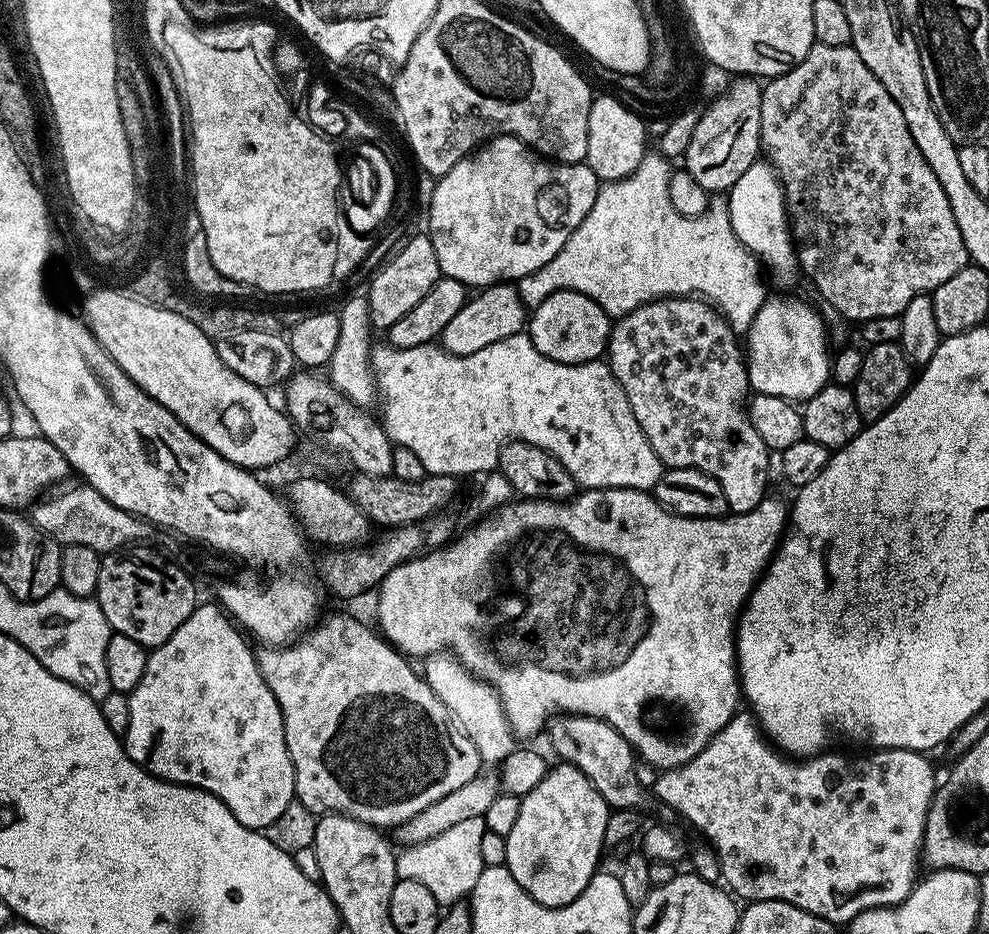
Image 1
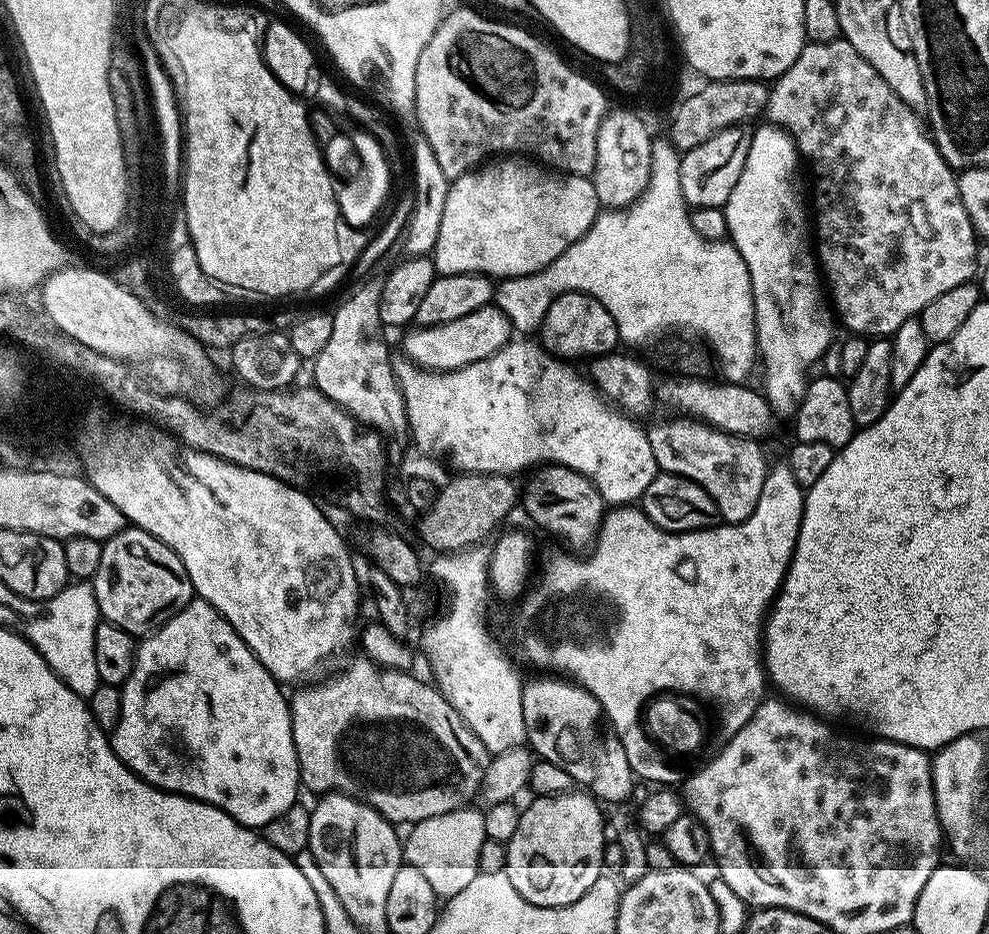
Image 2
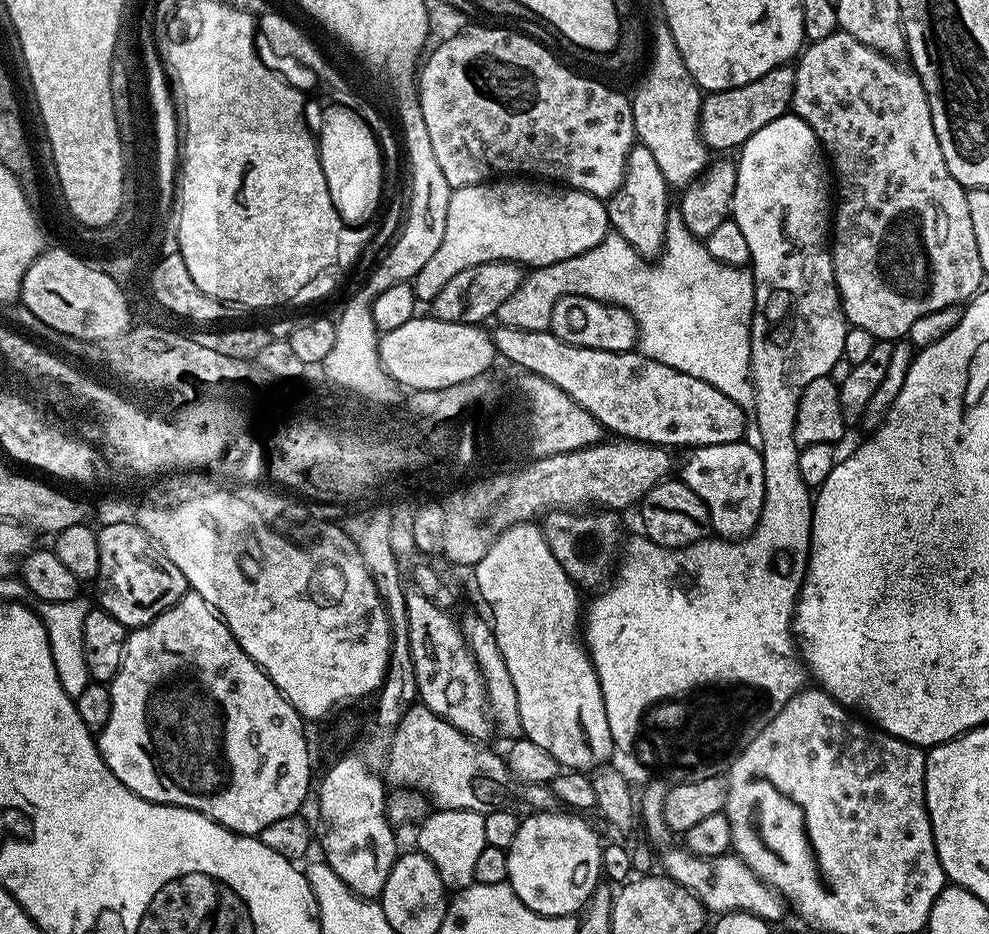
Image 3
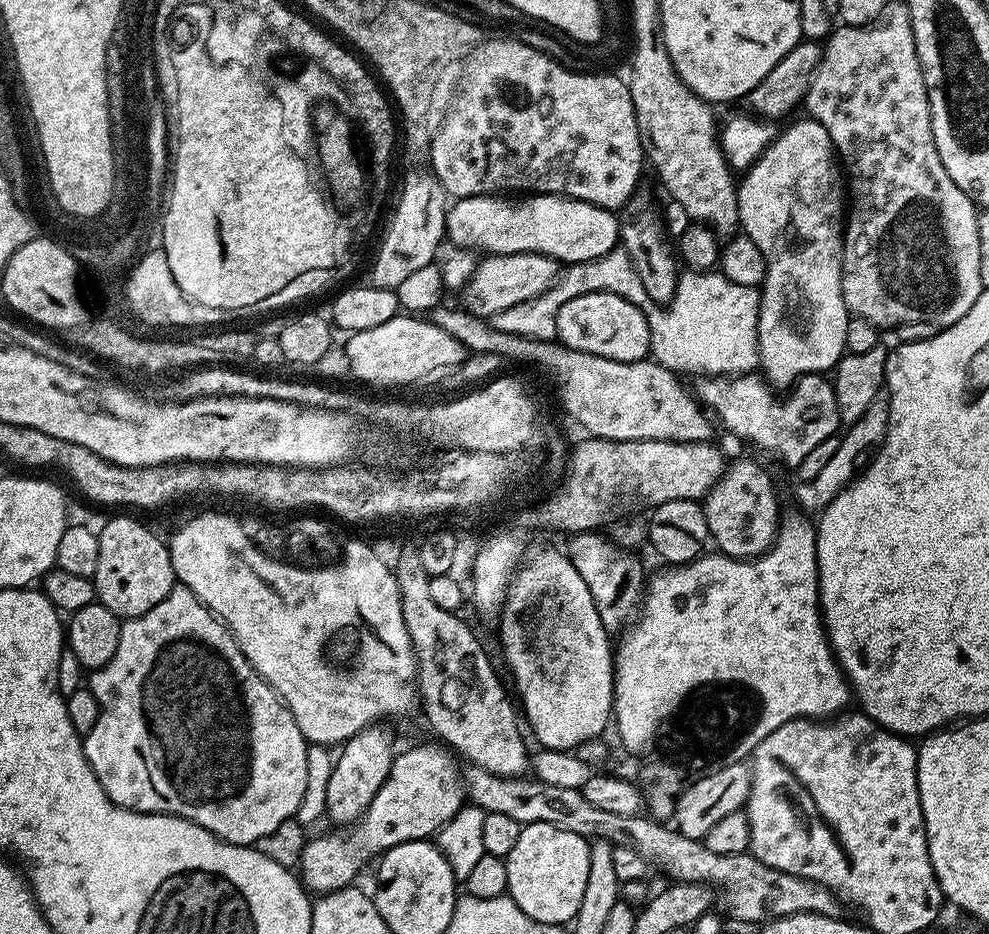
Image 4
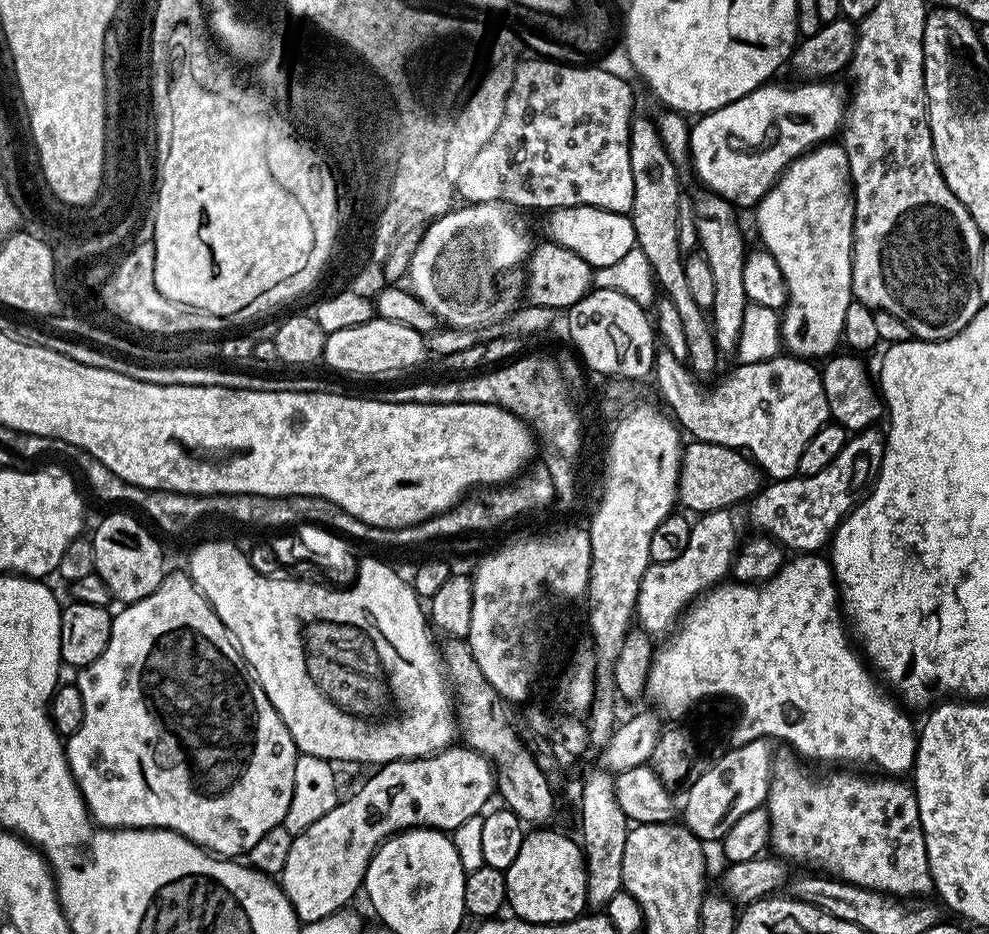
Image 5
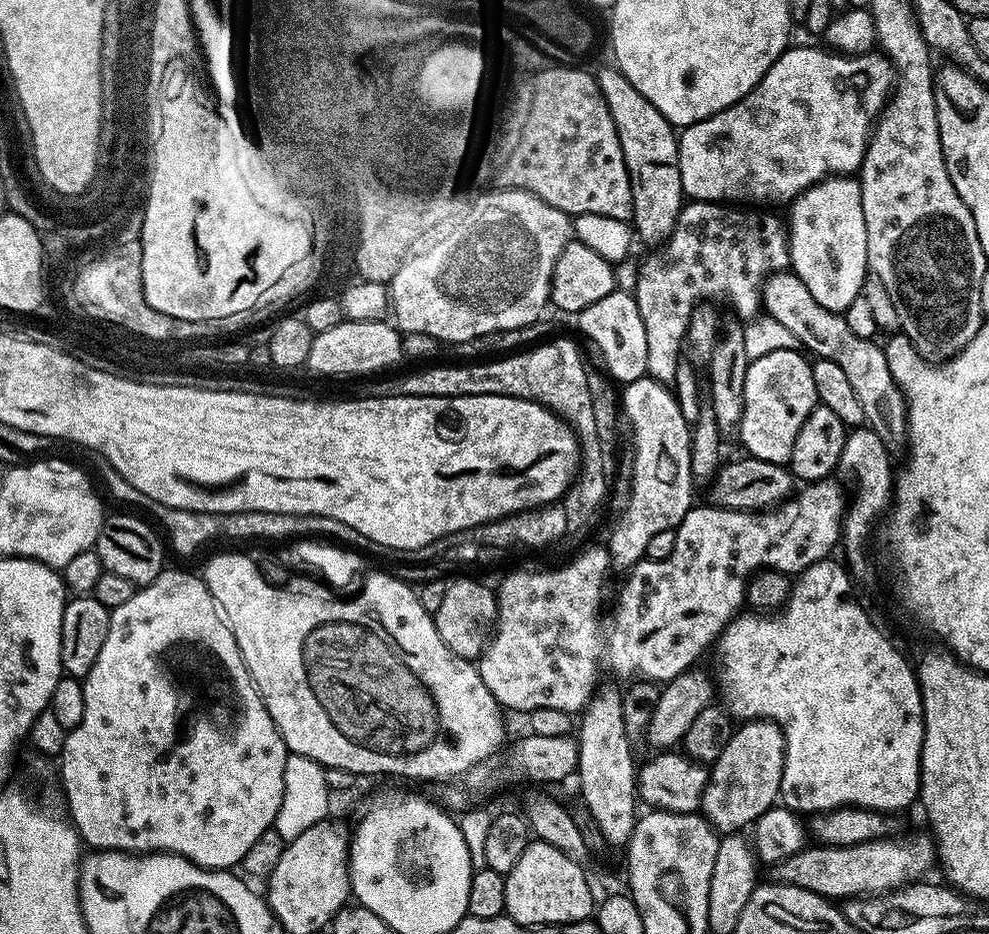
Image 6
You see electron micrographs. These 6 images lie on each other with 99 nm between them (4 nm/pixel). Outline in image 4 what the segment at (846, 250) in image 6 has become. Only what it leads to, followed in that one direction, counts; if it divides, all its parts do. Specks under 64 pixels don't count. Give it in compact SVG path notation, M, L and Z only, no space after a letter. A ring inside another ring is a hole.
M811 118L781 131L772 145L743 173L736 197L740 211L740 228L762 250L766 274L760 292L760 368L773 389L791 389L796 381L813 374L828 374L845 355L846 322L850 313L842 298L840 255L844 249L846 223L846 188L835 148L822 126Z

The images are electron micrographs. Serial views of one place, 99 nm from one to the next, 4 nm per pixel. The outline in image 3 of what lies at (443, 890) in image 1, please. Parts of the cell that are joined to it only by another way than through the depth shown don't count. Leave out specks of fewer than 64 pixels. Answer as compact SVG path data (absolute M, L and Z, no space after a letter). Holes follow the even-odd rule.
M439 809L419 823L417 849L430 858L447 889L460 891L475 883L475 863L486 846L485 815L476 811Z

